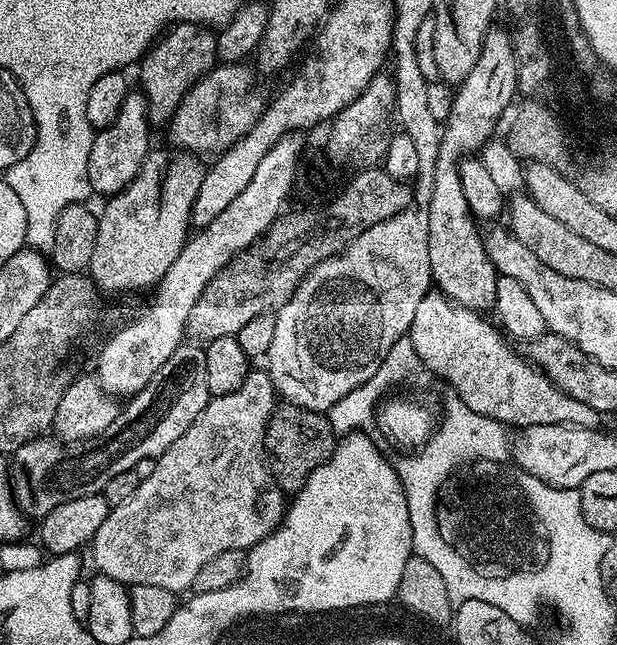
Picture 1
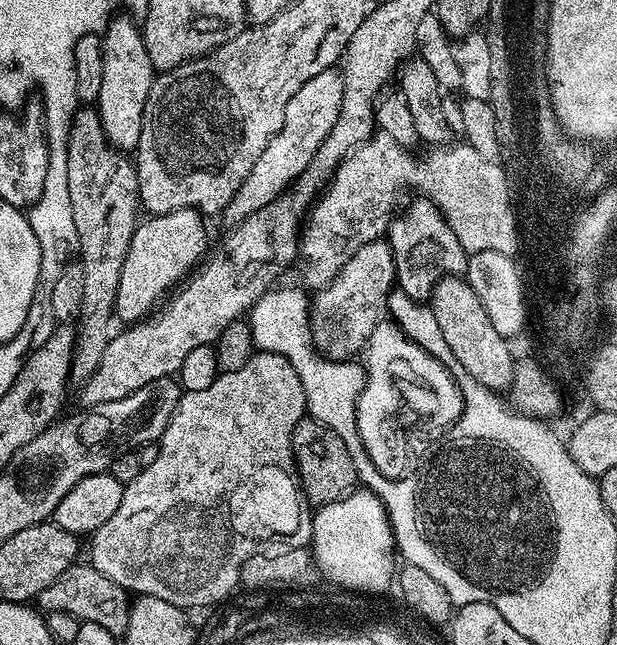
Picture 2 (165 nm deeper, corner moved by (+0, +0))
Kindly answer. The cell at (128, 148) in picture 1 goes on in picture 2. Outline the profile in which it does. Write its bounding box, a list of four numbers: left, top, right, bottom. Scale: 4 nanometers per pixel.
[95,14,158,154]

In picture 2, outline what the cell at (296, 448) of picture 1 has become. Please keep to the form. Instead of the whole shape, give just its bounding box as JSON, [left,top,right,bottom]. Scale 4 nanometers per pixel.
[292,418,357,505]

